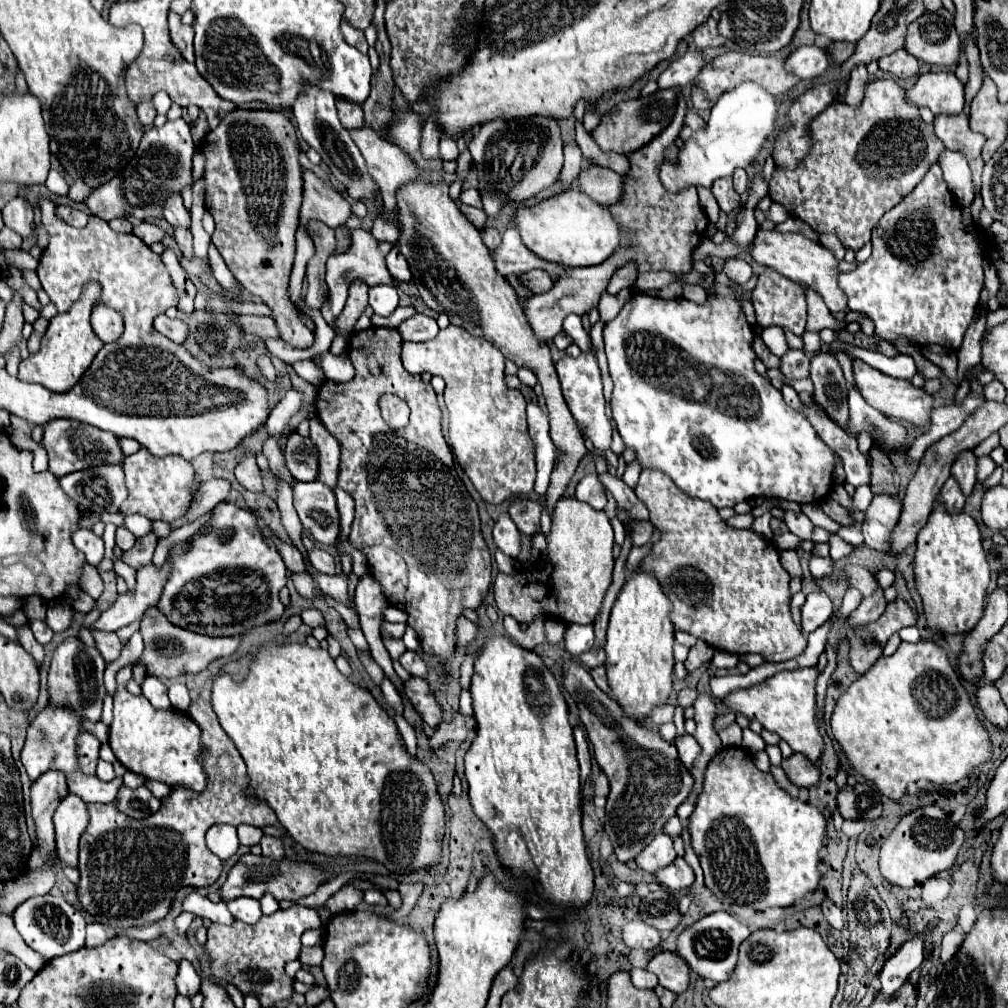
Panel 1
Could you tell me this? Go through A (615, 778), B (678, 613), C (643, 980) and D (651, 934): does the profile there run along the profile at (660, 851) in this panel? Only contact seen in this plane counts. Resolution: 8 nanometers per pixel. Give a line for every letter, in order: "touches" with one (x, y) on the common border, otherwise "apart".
A: touches (648, 844)
B: apart
C: apart
D: apart

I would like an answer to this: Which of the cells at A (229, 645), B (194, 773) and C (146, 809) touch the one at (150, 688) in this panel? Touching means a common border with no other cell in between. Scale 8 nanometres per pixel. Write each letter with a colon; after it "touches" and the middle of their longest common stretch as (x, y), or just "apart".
A: touches (156, 677)
B: touches (153, 705)
C: apart

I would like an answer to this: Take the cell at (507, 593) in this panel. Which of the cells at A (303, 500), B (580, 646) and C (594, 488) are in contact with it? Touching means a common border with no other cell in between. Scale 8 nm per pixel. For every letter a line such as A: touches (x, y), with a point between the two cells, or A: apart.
A: apart
B: touches (578, 624)
C: touches (588, 504)

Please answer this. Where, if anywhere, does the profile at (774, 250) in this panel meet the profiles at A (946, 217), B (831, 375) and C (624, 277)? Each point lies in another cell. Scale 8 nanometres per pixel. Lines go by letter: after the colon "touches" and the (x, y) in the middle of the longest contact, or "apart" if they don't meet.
A: touches (843, 290)
B: apart
C: apart

